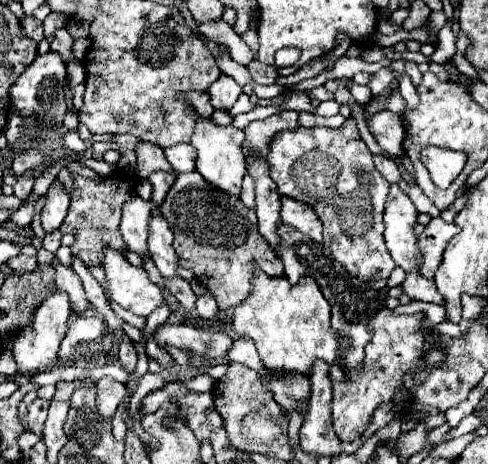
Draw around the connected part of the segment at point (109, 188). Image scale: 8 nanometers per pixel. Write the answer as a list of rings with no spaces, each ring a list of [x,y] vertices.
[[[115,167],[115,171],[107,179],[89,179],[89,177],[73,175],[71,205],[59,231],[75,235],[71,253],[73,257],[81,259],[85,267],[101,265],[105,247],[119,249],[119,253],[127,255],[127,247],[119,237],[119,219],[121,219],[123,203],[131,199],[131,193],[135,191],[137,185],[139,185],[139,175],[135,171],[127,171],[121,167]]]

